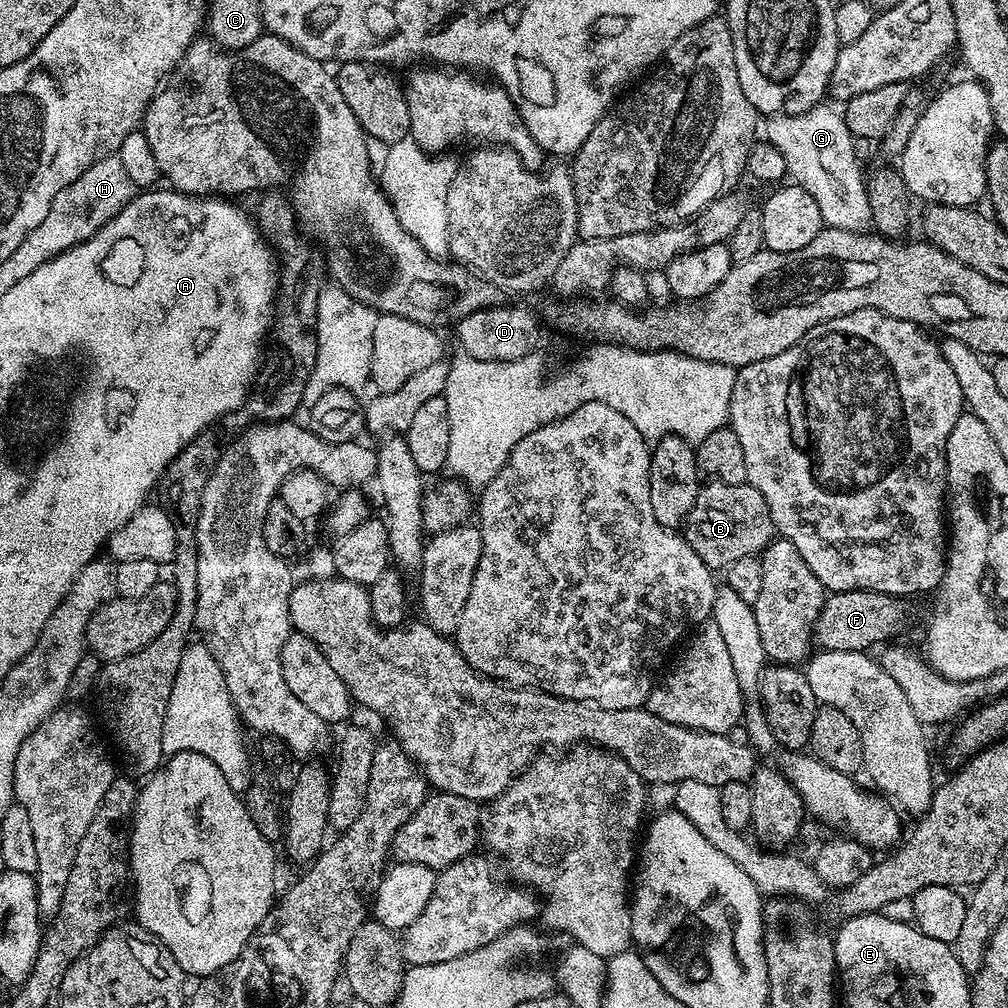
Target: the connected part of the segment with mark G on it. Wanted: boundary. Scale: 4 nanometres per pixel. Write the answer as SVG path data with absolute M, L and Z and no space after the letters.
M817 106L808 112L797 116L785 116L776 114L771 117L768 124L767 143L773 144L782 154L782 158L788 167L787 175L795 183L818 202L818 210L822 210L822 218L829 228L838 230L850 230L851 232L864 232L872 223L870 206L868 205L868 194L866 191L865 173L860 173L860 164L856 161L857 141L850 134L843 115L832 108Z

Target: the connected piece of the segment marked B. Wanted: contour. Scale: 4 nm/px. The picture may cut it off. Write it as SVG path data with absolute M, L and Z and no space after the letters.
M712 480L705 483L696 495L688 519L682 525L682 535L708 568L723 570L738 558L760 556L772 543L777 531L770 518L770 506L766 506L766 498L758 494L753 484L727 484Z

